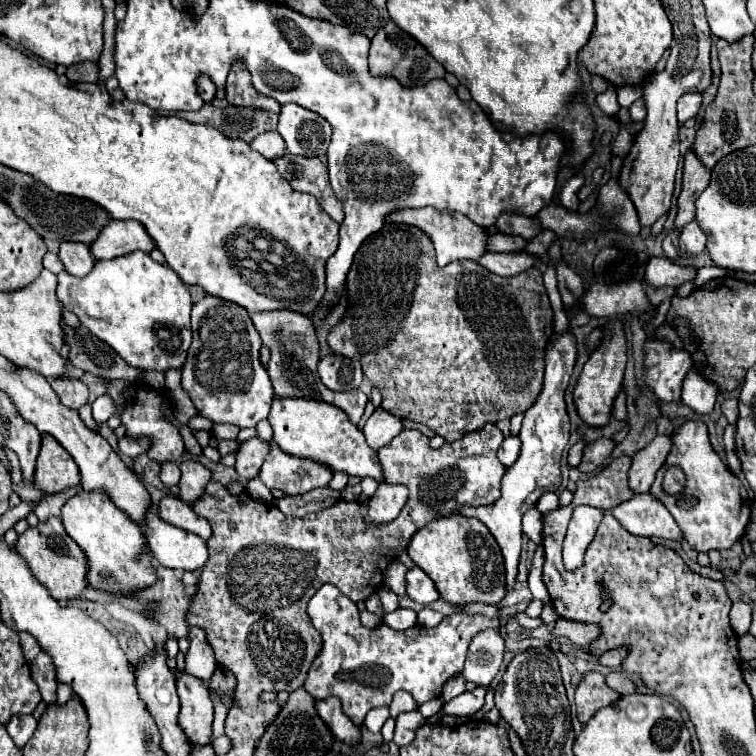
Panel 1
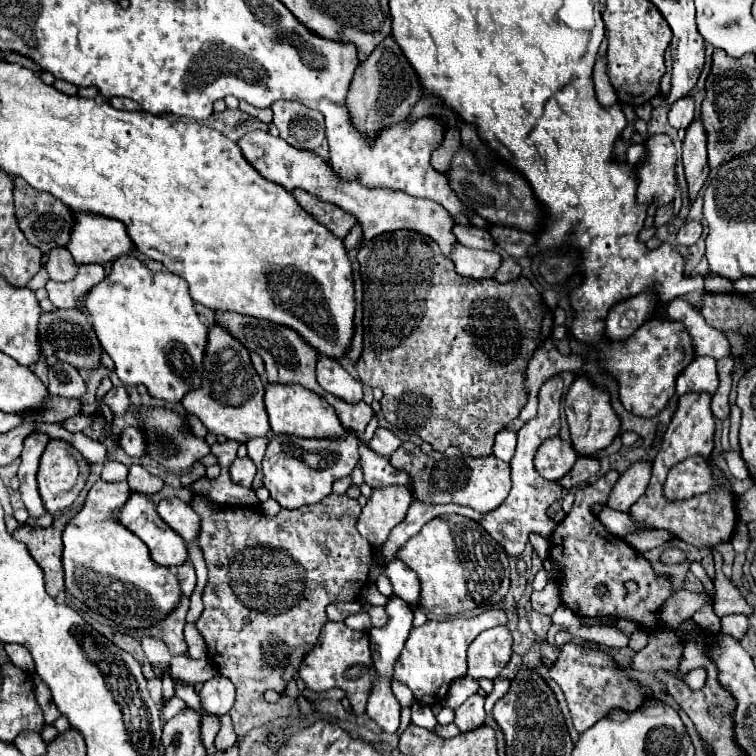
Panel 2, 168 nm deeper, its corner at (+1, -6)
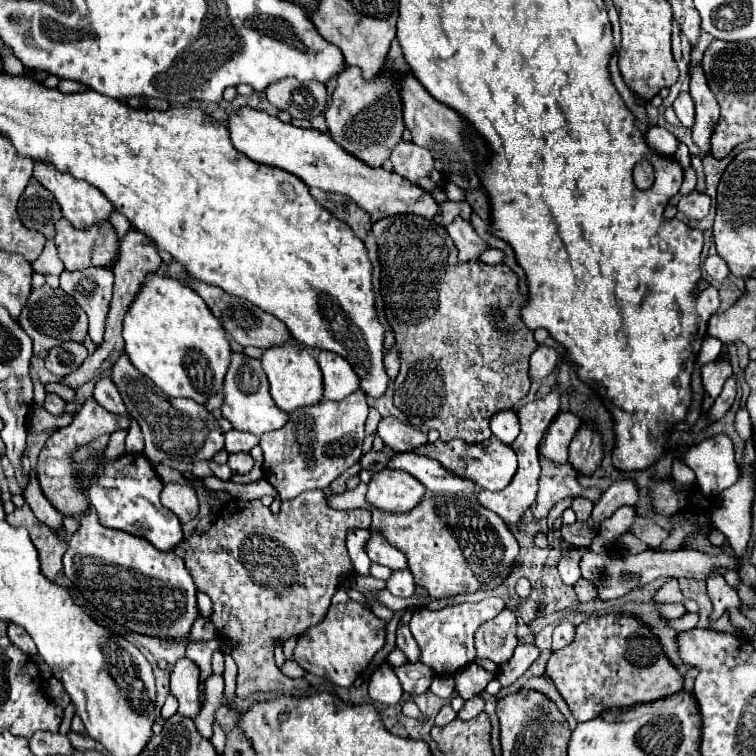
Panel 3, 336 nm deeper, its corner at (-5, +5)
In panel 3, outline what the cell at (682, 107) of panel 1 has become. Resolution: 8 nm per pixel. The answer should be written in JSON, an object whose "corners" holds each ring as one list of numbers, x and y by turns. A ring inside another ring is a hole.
{"corners":[[680,92,678,98,674,100,672,104,678,120,686,126,686,128,692,128,694,124,694,100,690,96,690,92]]}

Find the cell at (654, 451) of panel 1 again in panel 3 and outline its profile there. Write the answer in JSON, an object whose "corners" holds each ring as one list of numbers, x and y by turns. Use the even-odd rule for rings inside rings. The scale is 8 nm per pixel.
{"corners":[[618,480,614,482,600,498,598,504,594,504,594,510,592,510,592,520,594,522,602,522,606,518,610,518,620,506,636,506,638,502,638,484,636,480]]}

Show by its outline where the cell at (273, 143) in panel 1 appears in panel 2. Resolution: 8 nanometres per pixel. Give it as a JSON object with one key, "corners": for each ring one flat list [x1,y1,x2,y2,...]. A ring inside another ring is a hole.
{"corners":[[250,131,242,139,238,139,238,147,242,149,244,159,264,177,272,179,274,183,282,185,286,191,294,189,304,189,306,193,318,197,320,201,332,203,350,215,354,215,362,227,364,243,374,239,376,235,388,233,388,231,398,231,398,229,412,229,422,235,428,235,434,239,444,255,448,257,452,253,452,247,456,243,456,237,452,235,452,217,440,203,428,201,428,199,416,199,410,197,404,191,392,191,392,189,380,189,380,187,366,187,358,179,344,181,340,175,332,169,332,165,322,159,320,155,312,151,302,151,296,147,290,147,284,139,274,137,268,131]]}

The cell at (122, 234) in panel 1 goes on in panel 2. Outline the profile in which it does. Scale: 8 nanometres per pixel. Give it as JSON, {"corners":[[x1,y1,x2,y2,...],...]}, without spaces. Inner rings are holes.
{"corners":[[72,211,72,215,74,227,66,247,76,263,106,265,120,255,132,253,134,245,120,221,86,211]]}

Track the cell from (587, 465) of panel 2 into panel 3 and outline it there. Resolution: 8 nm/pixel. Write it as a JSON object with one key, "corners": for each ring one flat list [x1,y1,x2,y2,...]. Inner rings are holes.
{"corners":[[540,460,540,464,542,464,540,490,538,490,534,504,530,506,534,518,548,516,550,508,566,496,570,496,570,498,584,496,592,502,600,500,601,491,598,488,584,488,578,480,580,478,578,472,574,472,574,466,570,462,556,464,552,460]]}

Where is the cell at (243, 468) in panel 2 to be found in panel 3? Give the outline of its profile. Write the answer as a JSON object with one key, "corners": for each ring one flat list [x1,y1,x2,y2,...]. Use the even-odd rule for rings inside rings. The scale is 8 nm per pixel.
{"corners":[[236,452,236,454,230,454,228,466,236,474,248,474,254,468,254,458,248,452]]}

